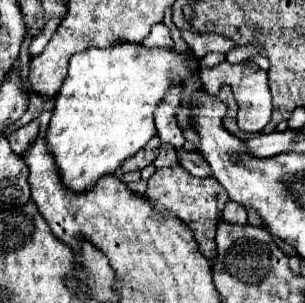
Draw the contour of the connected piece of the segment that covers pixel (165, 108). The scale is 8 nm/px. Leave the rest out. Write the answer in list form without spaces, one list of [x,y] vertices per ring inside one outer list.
[[[174,86],[170,88],[170,92],[164,96],[164,100],[160,102],[160,106],[154,112],[154,120],[156,120],[156,130],[162,142],[168,142],[172,146],[182,146],[184,144],[184,136],[182,130],[178,128],[176,122],[176,110],[180,106],[182,100],[182,86]]]

